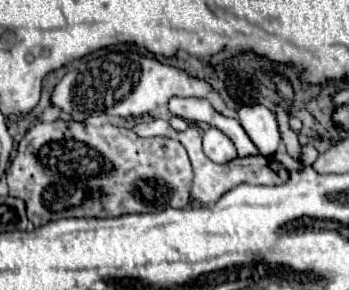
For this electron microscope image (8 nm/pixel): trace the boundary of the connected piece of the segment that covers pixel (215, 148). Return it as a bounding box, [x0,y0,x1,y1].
[204,127,236,163]

